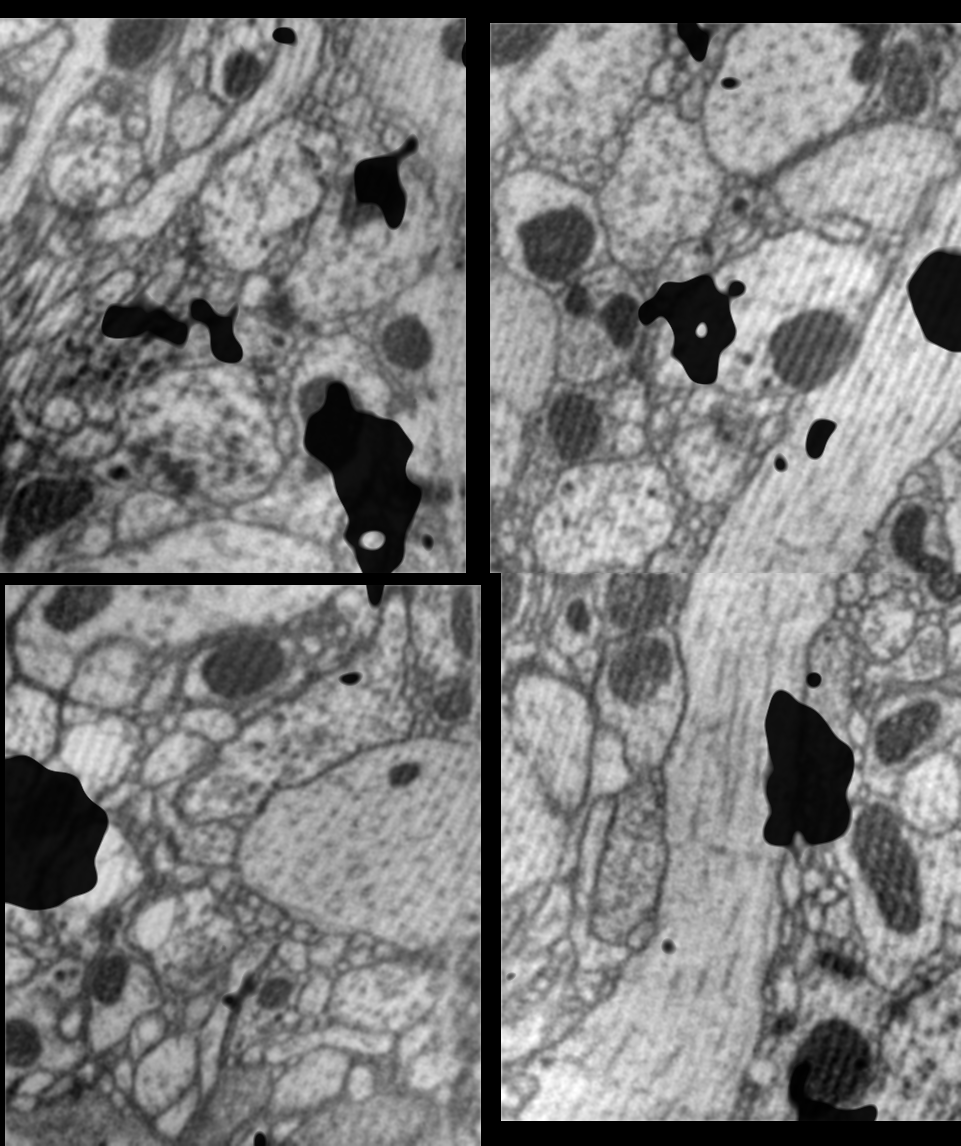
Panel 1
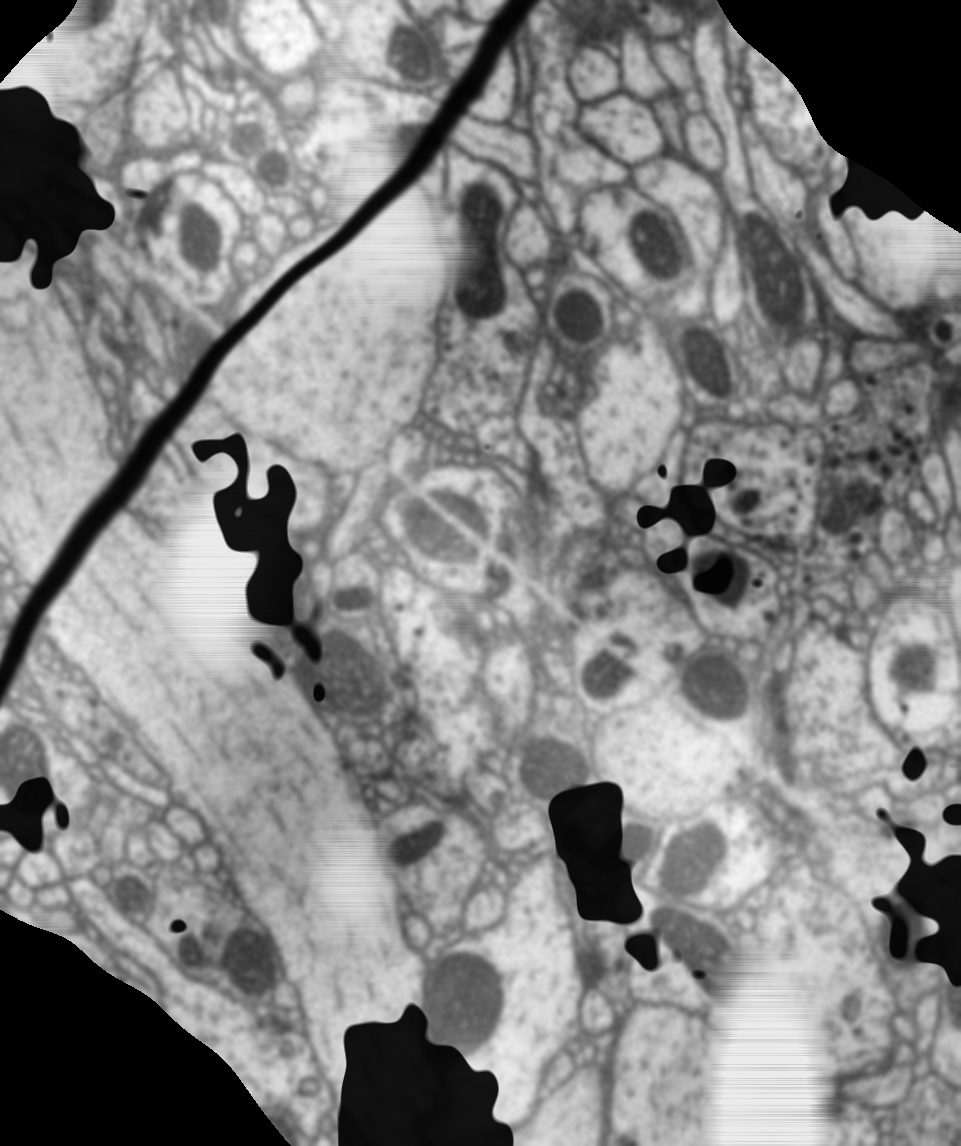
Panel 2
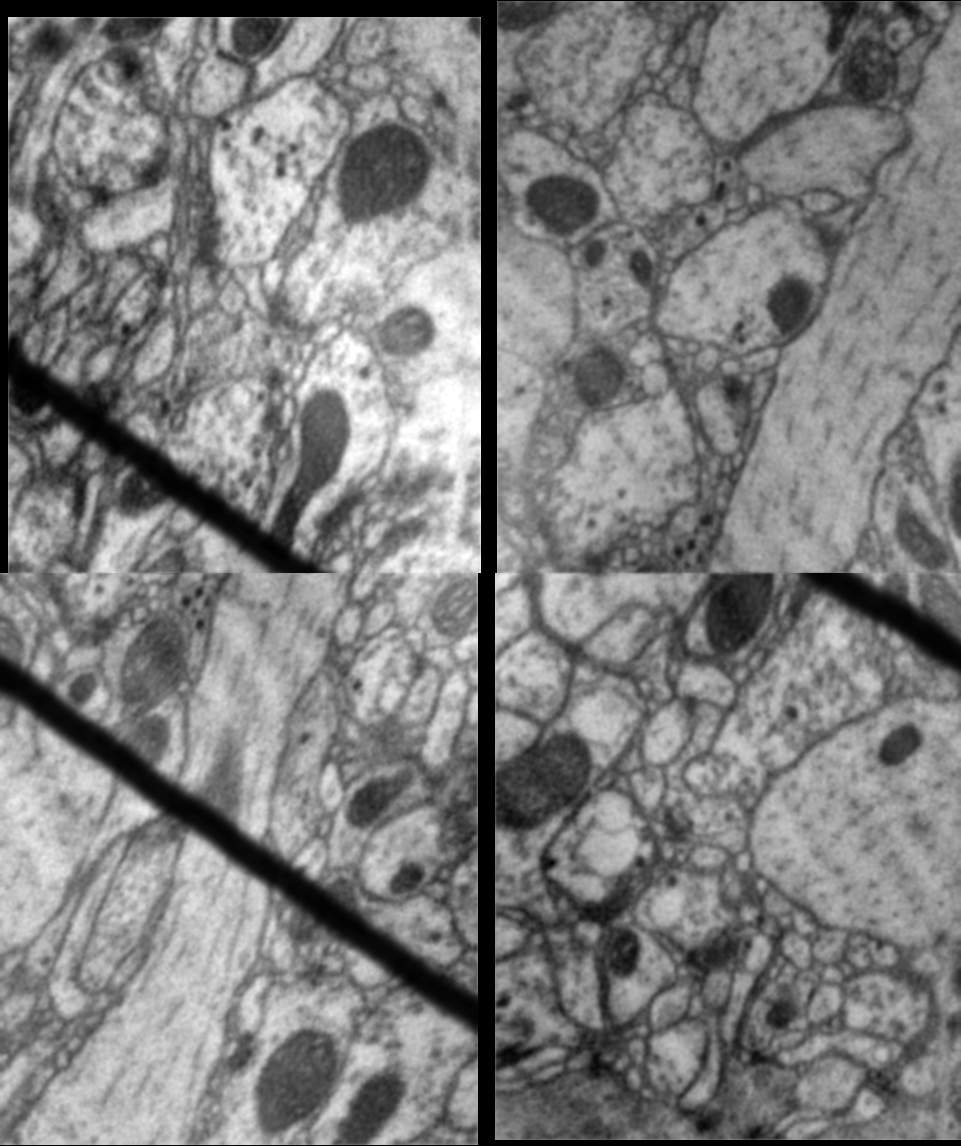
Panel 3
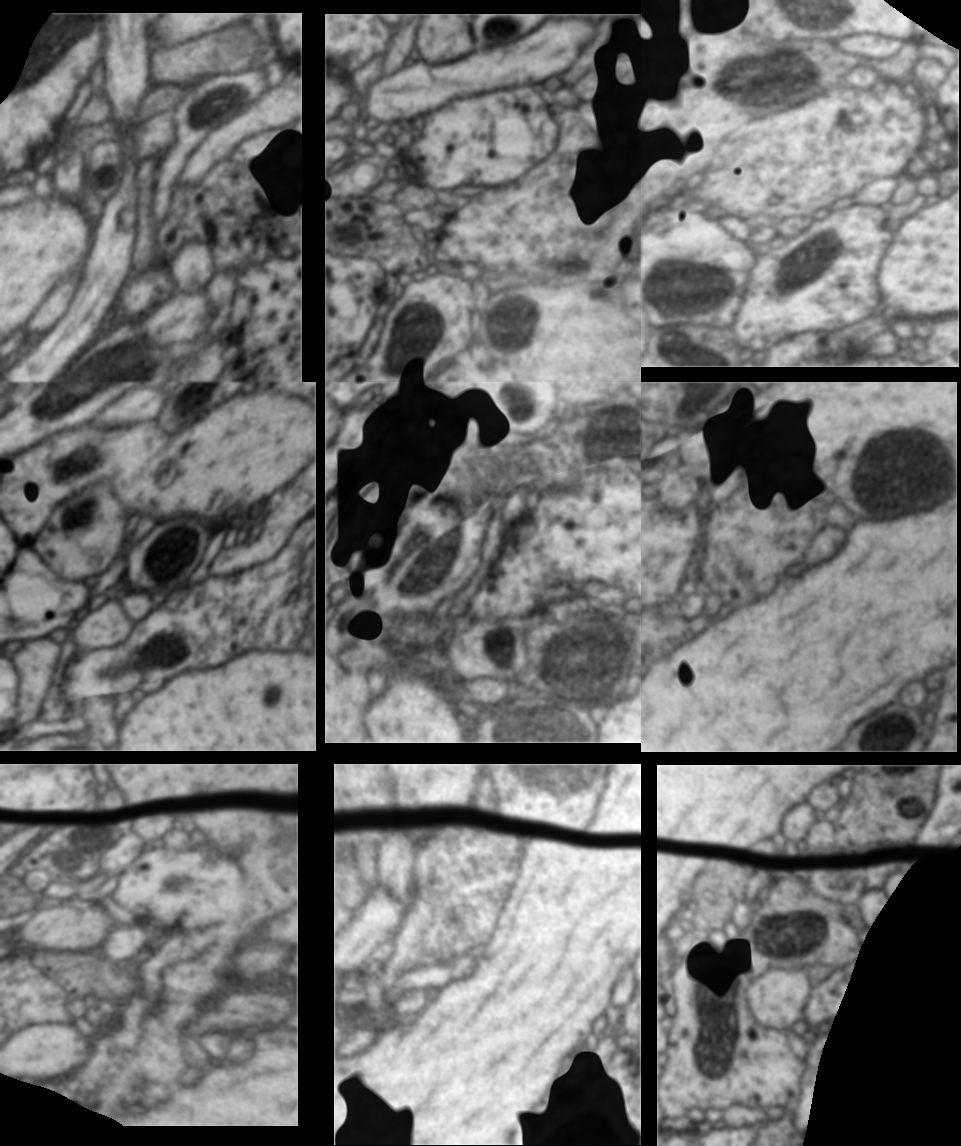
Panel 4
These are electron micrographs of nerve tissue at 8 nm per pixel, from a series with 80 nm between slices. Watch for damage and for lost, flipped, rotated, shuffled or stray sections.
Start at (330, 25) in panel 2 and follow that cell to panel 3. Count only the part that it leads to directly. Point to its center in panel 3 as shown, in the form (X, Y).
(668, 1007)

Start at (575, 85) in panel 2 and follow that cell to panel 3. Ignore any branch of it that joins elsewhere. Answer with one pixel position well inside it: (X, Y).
(501, 736)

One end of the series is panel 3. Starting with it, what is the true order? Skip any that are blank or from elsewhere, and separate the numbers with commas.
3, 1, 4, 2

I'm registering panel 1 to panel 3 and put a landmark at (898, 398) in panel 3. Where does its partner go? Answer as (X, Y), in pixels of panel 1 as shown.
(918, 444)

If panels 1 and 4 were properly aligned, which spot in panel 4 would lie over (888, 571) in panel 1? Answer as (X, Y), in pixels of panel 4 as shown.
(865, 788)

